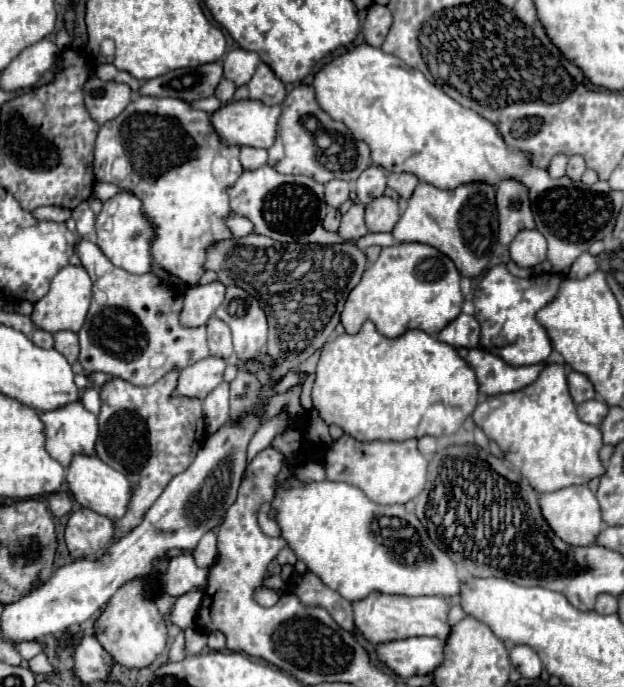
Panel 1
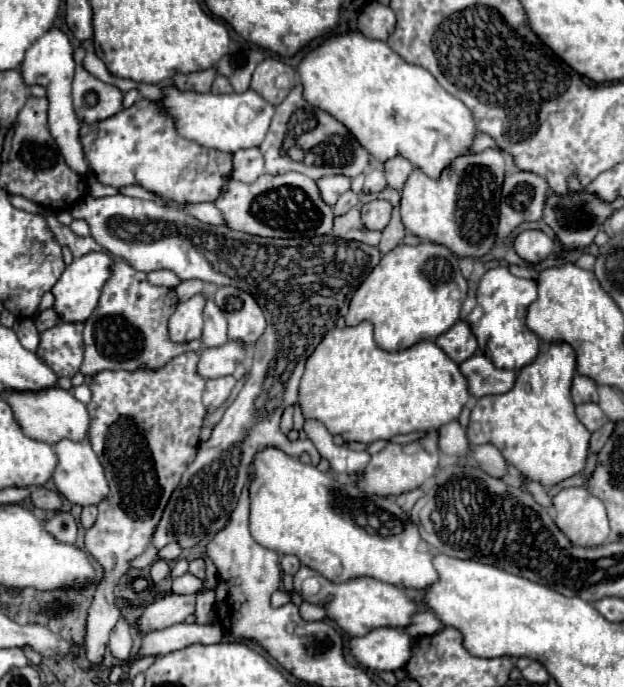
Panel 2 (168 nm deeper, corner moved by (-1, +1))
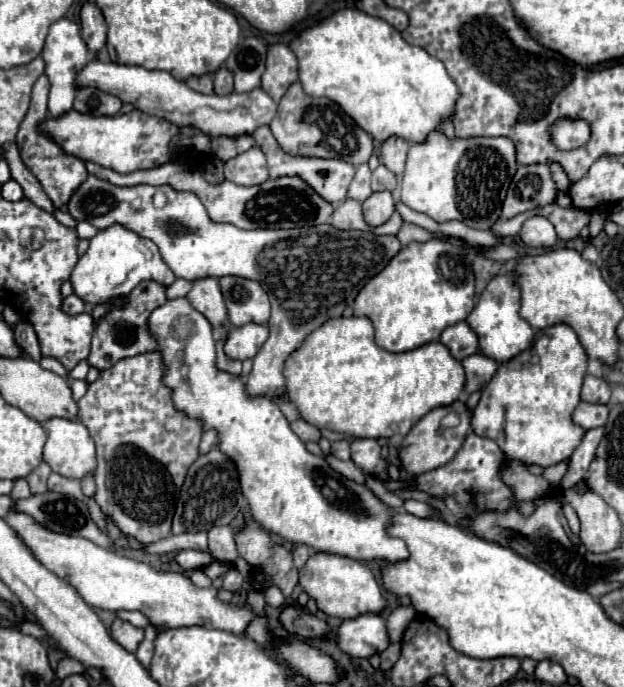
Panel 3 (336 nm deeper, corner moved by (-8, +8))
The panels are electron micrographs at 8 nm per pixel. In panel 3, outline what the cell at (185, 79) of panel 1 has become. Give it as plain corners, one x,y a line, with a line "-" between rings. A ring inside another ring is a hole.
202,75
202,77
190,77
186,81
190,89
196,89
198,93
212,93
212,75

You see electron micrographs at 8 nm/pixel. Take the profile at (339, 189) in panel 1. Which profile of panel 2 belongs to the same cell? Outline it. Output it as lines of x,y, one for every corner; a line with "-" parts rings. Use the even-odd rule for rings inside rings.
327,176
327,178
321,178
317,180
319,184
319,190
321,190
321,196
323,200
329,204
329,206
335,206
337,198
349,190
351,186
351,180
347,176

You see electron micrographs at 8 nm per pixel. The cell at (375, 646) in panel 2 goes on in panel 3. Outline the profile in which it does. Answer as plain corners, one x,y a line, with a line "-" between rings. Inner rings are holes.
372,613
342,621
336,633
336,645
350,657
368,659
374,651
382,653
390,645
386,621

